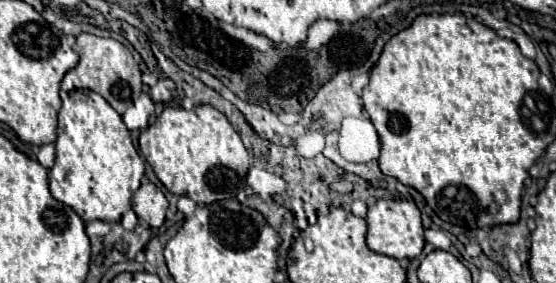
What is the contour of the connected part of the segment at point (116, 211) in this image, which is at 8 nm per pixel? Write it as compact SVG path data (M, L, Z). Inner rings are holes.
M71 90L63 98L57 128L57 158L49 170L49 188L55 200L71 206L85 222L119 222L131 208L131 198L141 184L145 164L135 150L123 118L91 90Z

